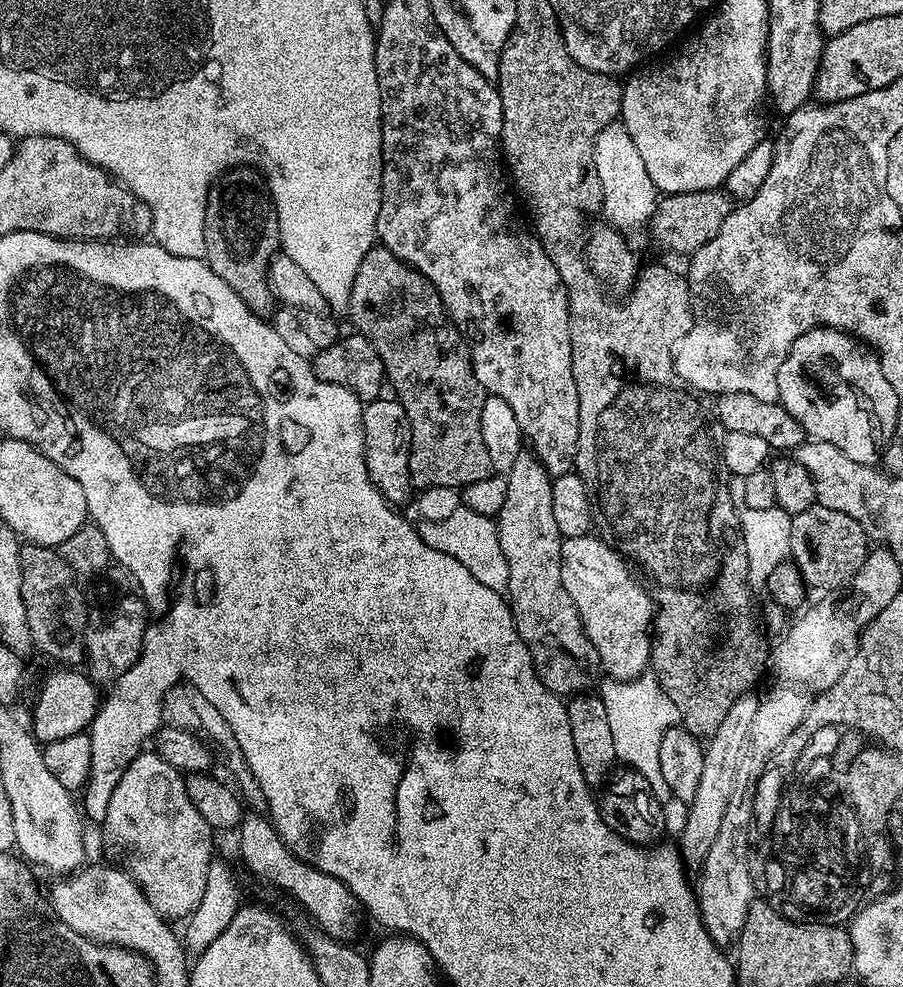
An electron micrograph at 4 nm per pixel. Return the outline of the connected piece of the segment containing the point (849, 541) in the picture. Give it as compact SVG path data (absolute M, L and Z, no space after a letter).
M813 506L792 517L788 551L796 569L811 587L813 584L816 588L843 589L846 578L851 578L864 564L870 551L869 544L870 539L864 527L838 510Z

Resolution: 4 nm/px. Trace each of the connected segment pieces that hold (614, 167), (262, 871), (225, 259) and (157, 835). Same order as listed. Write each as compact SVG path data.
M623 123L607 124L596 135L592 157L598 170L602 212L608 215L607 223L617 230L640 228L643 224L645 227L656 212L658 193L654 182L650 182L650 174L646 174L646 165L638 154L638 146L634 146L634 138L630 138Z
M249 811L240 821L240 856L254 875L260 876L276 888L289 892L308 911L315 927L341 944L352 944L360 936L360 927L366 921L364 907L352 893L350 886L343 884L334 874L326 874L305 860L300 860L282 842L276 827L267 815Z
M241 166L220 173L208 191L208 213L204 216L203 259L252 312L264 314L274 297L268 286L268 266L281 251L280 230L272 193L255 168Z
M154 750L141 751L130 762L128 769L120 773L120 781L106 810L102 832L108 844L110 842L124 851L123 863L128 875L143 890L150 906L154 906L160 916L176 922L179 916L187 918L192 915L198 902L202 902L202 894L206 890L206 874L210 874L214 859L214 830L206 822L206 818L198 814L198 806L194 806L194 802L190 800L185 777L177 768L170 766L170 762L166 762Z

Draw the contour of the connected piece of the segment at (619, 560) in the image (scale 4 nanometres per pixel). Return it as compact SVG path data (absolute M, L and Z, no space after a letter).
M589 534L579 536L574 542L574 548L588 561L585 562L584 569L580 569L578 557L565 555L562 560L564 585L572 594L574 606L580 610L590 642L602 658L603 671L608 671L605 673L609 677L625 680L629 675L628 655L636 656L640 648L649 647L654 601L647 587L640 588L641 581L632 577L633 569L611 544Z

